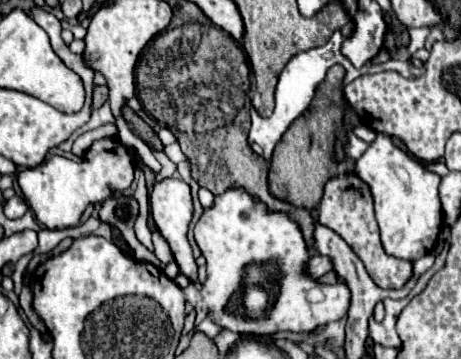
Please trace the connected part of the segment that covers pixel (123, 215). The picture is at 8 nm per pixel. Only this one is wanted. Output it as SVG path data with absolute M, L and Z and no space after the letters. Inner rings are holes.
M116 195L116 197L106 199L102 203L98 215L100 215L100 221L102 223L108 223L108 225L120 229L120 233L126 239L126 243L136 253L136 259L138 261L146 261L146 263L156 265L158 269L164 269L164 265L156 259L156 255L152 251L148 251L142 243L138 243L138 239L134 235L134 219L138 215L138 203L132 197Z

